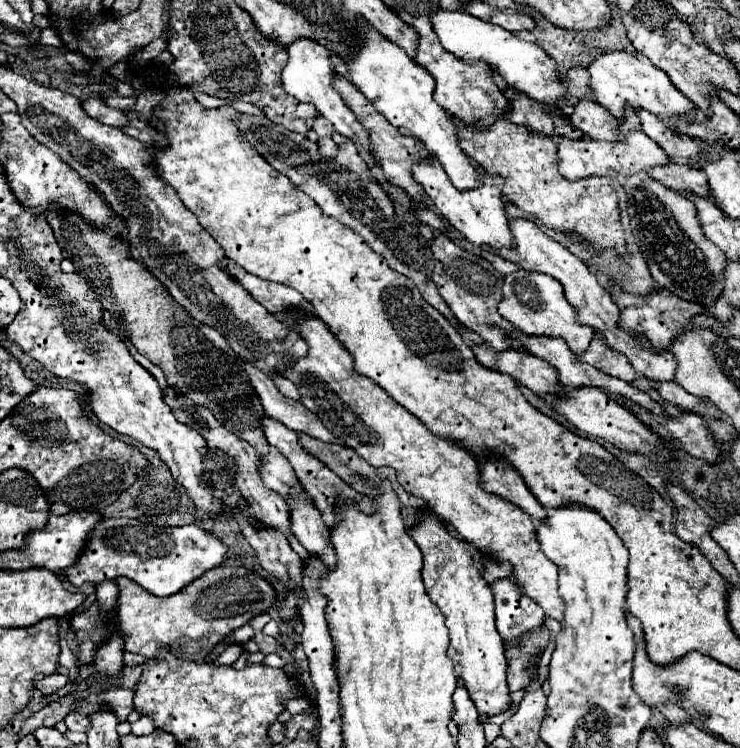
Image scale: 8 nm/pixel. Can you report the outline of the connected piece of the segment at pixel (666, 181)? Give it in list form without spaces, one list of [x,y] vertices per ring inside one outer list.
[[[670,162],[666,166],[652,168],[648,174],[670,190],[694,192],[696,196],[704,196],[704,198],[708,196],[708,182],[706,182],[708,178],[704,178],[702,170],[694,170],[690,166],[680,166]]]

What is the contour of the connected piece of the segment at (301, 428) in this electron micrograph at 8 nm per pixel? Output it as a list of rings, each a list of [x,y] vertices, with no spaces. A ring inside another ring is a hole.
[[[244,364],[244,370],[246,370],[254,390],[258,392],[268,418],[282,422],[286,428],[290,428],[294,432],[304,432],[316,440],[334,442],[334,444],[344,446],[344,442],[340,442],[340,438],[336,438],[330,430],[326,430],[324,424],[320,422],[320,418],[316,418],[316,414],[312,414],[302,402],[282,396],[278,392],[278,388],[274,386],[272,378],[268,378],[260,370],[256,370],[256,366],[252,366],[252,364]]]

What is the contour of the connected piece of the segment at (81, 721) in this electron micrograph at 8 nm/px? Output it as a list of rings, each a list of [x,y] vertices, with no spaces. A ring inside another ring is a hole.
[[[72,714],[72,716],[66,716],[64,722],[66,722],[68,730],[78,730],[78,732],[86,732],[88,730],[88,718],[84,718],[84,716]]]

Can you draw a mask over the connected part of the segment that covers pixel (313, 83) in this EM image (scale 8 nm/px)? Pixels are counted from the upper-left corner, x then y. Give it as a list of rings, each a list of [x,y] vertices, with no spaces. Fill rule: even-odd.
[[[302,38],[302,40],[296,40],[294,44],[290,44],[290,46],[286,48],[286,52],[288,52],[290,60],[288,60],[288,64],[286,64],[284,72],[282,72],[282,86],[284,86],[284,90],[286,90],[290,96],[298,98],[300,102],[314,104],[316,110],[318,110],[326,120],[332,122],[332,126],[334,126],[334,130],[336,130],[338,134],[342,134],[342,136],[354,140],[354,142],[360,146],[360,150],[372,154],[372,152],[374,152],[374,146],[370,144],[370,134],[362,128],[362,124],[356,120],[356,116],[352,114],[352,110],[344,104],[342,96],[340,96],[340,94],[334,90],[334,86],[332,86],[332,80],[334,80],[334,76],[336,76],[336,68],[334,68],[334,64],[332,64],[332,60],[330,60],[328,50],[326,50],[324,46],[320,46],[320,44],[316,44],[314,40],[304,40],[304,38]]]

